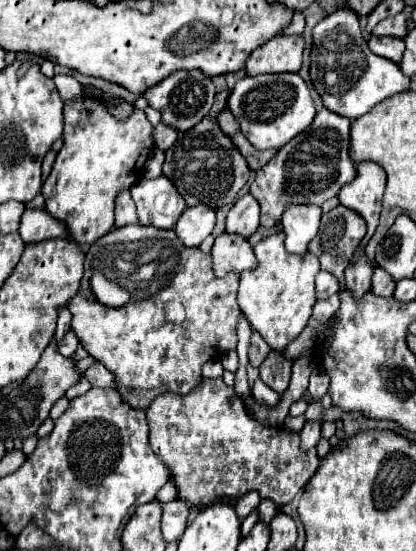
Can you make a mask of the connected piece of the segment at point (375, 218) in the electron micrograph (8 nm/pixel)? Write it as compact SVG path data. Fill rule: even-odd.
M361 161L361 163L357 163L357 177L351 183L347 183L345 187L341 187L341 191L339 191L339 203L345 205L347 209L357 211L367 221L367 235L365 235L365 239L361 243L367 243L371 239L371 235L375 233L377 225L379 225L385 183L387 183L387 173L385 173L385 169L379 163Z

